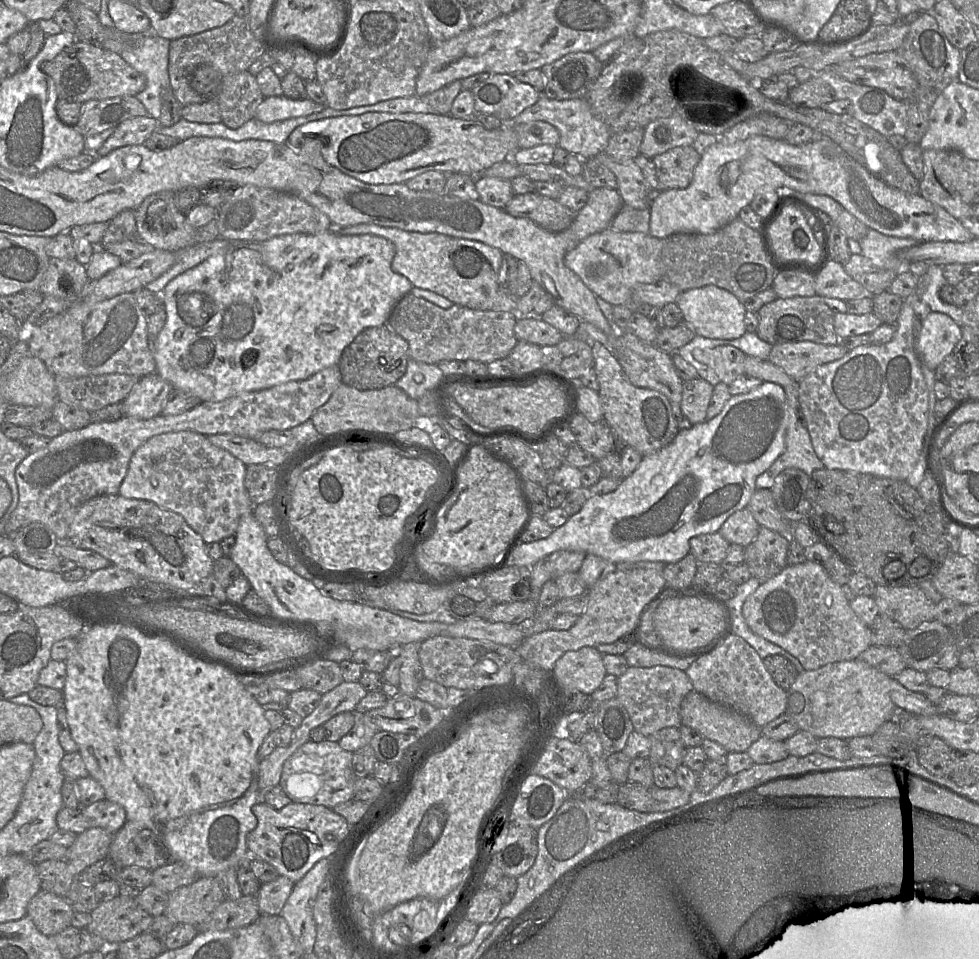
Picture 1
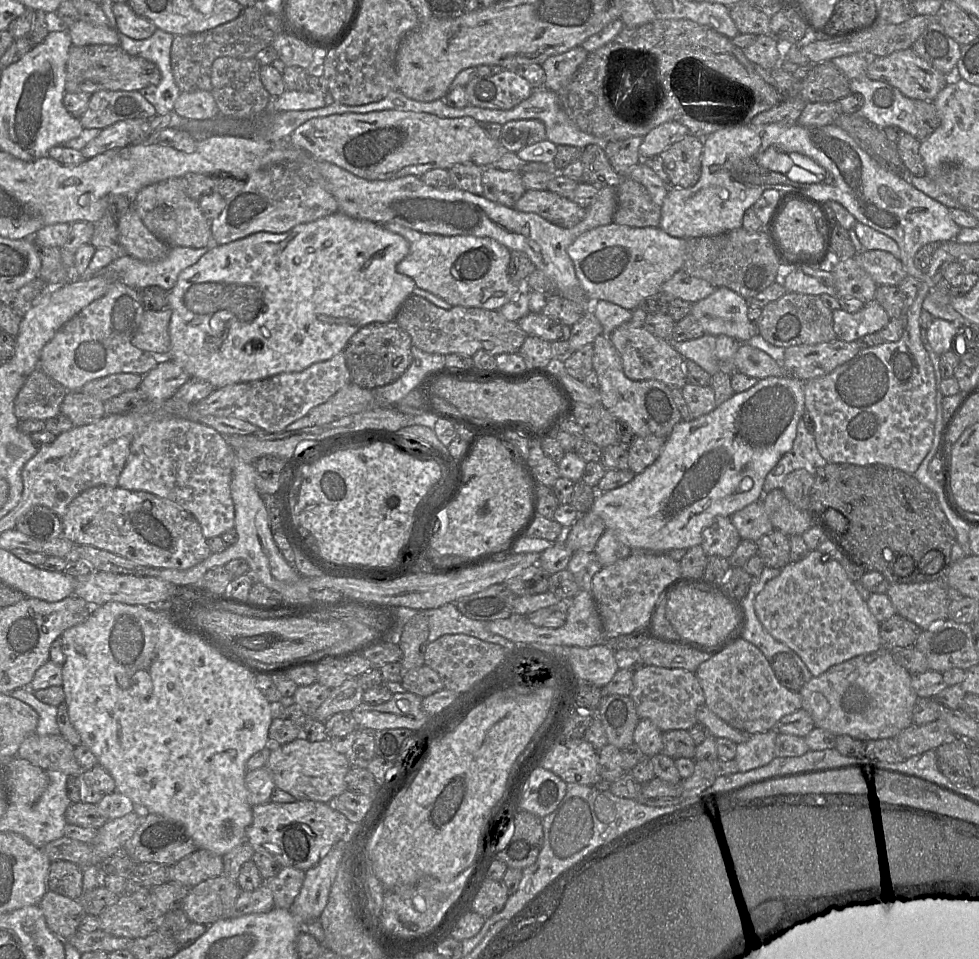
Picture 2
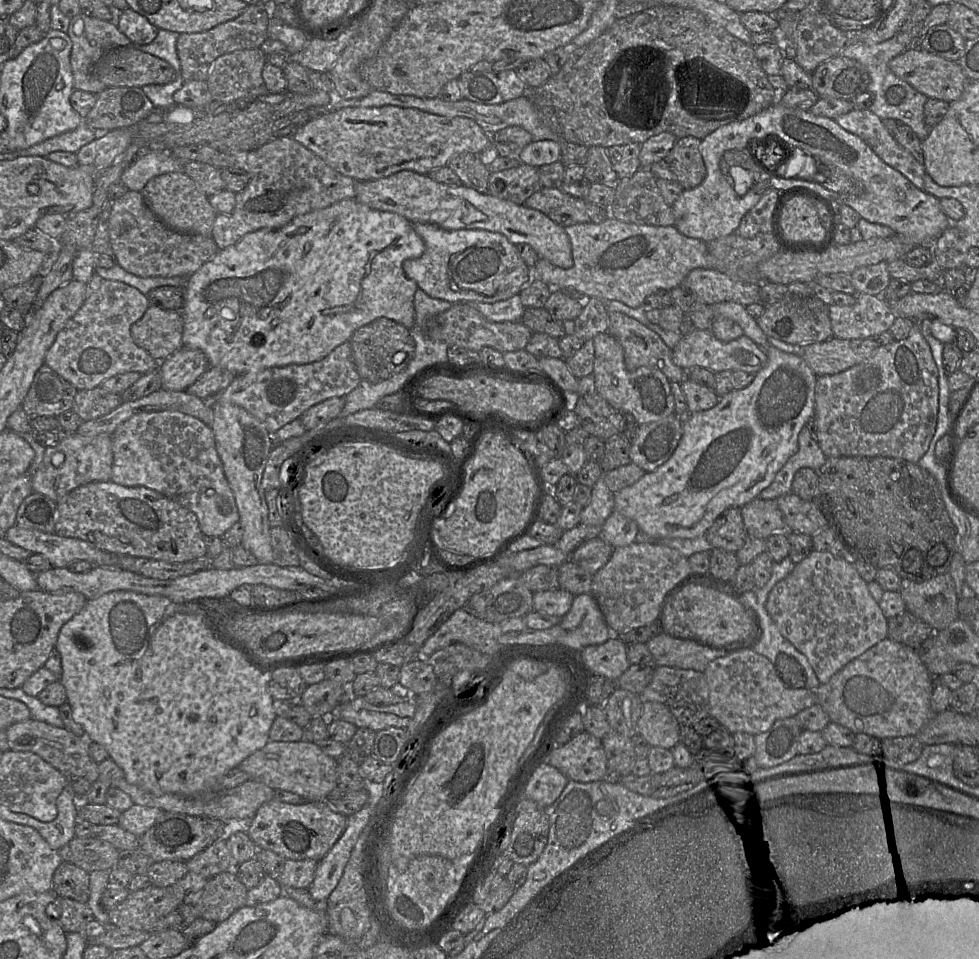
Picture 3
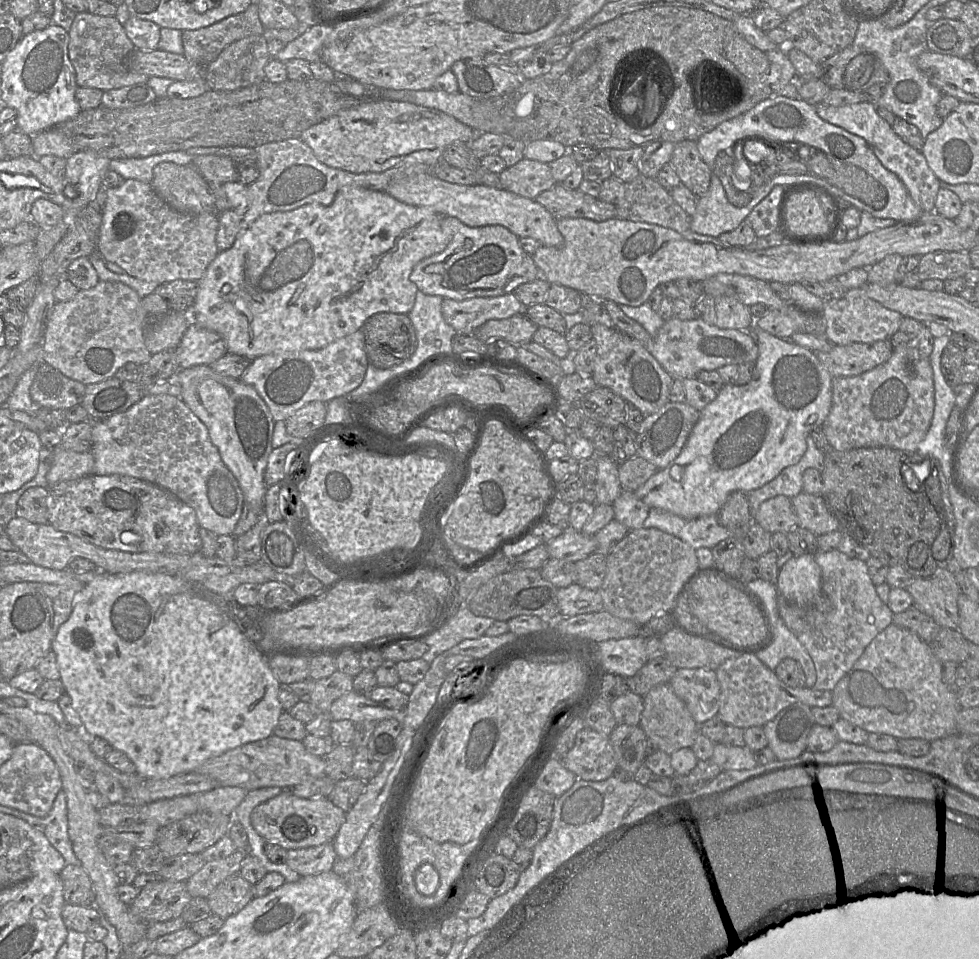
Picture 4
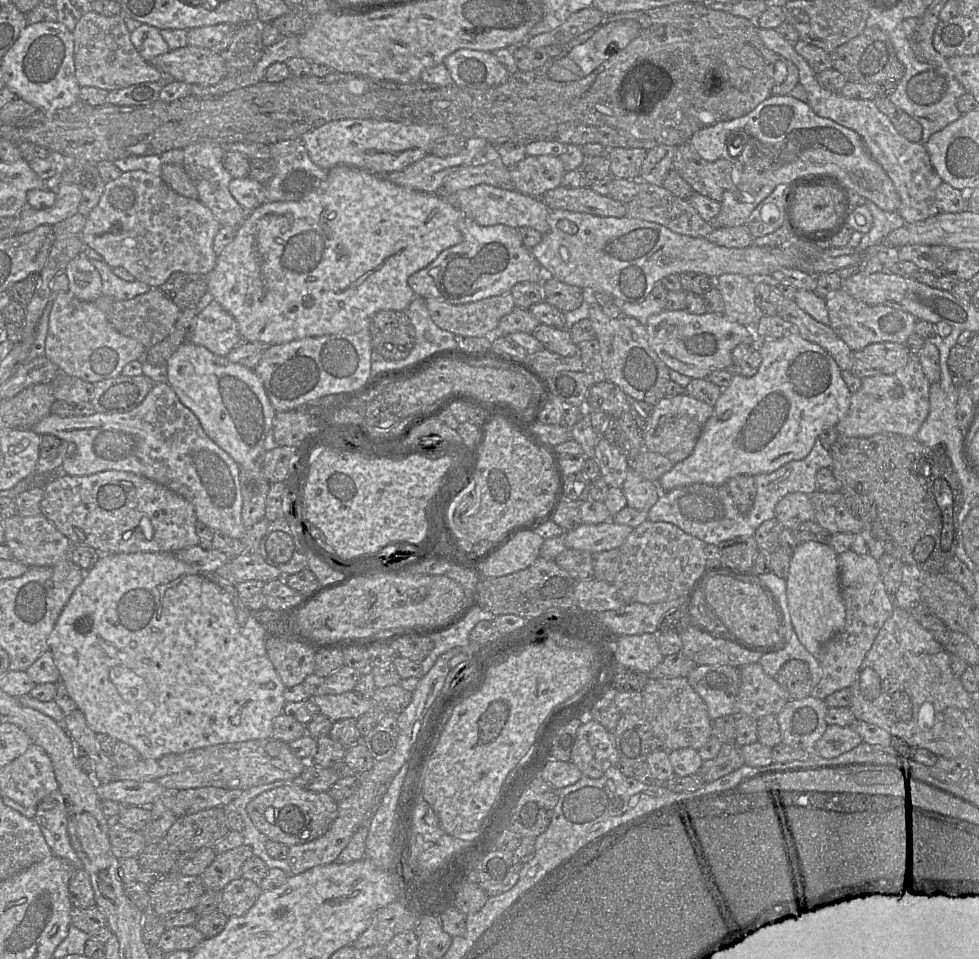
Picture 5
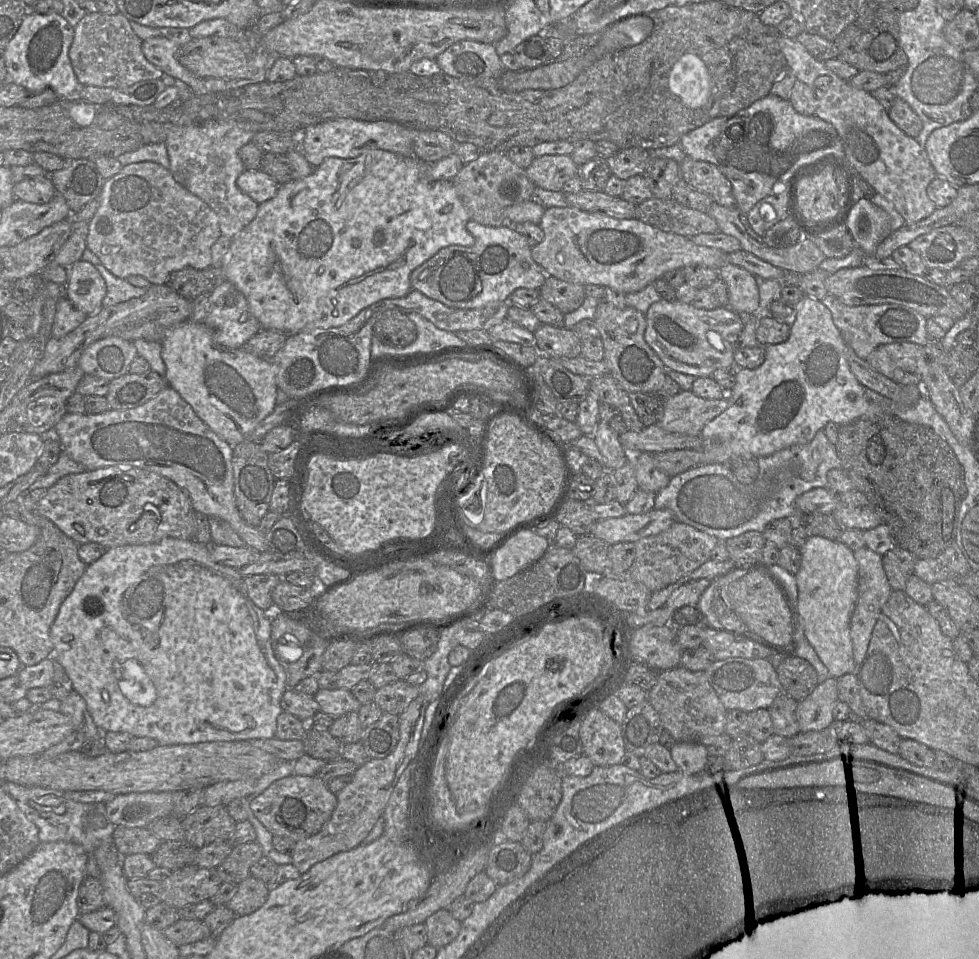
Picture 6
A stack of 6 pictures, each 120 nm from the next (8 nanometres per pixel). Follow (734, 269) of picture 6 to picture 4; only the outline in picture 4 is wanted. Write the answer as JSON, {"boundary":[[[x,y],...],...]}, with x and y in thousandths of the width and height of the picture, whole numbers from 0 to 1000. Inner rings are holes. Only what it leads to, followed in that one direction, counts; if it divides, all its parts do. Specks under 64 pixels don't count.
{"boundary":[[[736,309],[731,311],[730,339],[737,343],[765,345],[768,338],[768,327],[764,319],[754,313]]]}

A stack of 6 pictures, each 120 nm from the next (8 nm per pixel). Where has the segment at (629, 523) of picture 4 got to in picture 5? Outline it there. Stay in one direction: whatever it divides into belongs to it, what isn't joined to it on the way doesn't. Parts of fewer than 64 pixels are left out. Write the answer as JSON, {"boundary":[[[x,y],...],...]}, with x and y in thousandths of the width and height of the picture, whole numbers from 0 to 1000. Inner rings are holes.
{"boundary":[[[645,488],[640,491],[634,510],[640,528],[657,533],[663,533],[675,516],[671,503],[656,498]]]}

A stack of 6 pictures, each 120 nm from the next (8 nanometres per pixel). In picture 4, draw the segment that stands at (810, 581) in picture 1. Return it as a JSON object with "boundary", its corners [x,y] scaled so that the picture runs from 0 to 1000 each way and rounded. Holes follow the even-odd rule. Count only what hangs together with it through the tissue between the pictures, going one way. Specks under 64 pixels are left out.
{"boundary":[[[855,572],[846,576],[834,575],[831,583],[839,593],[841,621],[838,624],[838,628],[830,632],[816,633],[795,620],[794,632],[800,649],[823,676],[831,690],[834,711],[827,718],[850,721],[894,663],[912,649],[913,639],[897,621],[884,585],[866,581]]]}

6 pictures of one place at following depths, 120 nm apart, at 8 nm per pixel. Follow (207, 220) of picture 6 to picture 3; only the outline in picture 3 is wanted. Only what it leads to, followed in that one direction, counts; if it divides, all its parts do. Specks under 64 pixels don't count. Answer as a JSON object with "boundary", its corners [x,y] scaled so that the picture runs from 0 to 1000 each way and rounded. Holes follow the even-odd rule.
{"boundary":[[[136,198],[115,210],[111,247],[117,274],[146,290],[194,288],[224,262],[217,246],[186,243],[171,237],[149,214],[145,201]]]}

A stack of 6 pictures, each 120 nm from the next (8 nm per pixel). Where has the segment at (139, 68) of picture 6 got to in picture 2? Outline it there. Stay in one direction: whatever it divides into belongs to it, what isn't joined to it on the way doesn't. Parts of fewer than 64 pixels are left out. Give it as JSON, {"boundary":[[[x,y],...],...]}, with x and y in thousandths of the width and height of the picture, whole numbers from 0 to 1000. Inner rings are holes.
{"boundary":[[[81,20],[69,33],[76,48],[122,47],[122,33],[112,27],[99,27]]]}

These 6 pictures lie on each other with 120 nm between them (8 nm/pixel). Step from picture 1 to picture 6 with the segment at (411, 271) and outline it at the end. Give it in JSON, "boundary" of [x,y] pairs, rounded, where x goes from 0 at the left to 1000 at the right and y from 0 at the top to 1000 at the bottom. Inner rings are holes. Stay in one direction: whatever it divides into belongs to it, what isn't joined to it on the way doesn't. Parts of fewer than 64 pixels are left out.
{"boundary":[[[480,228],[476,239],[484,247],[484,255],[460,255],[449,260],[421,282],[421,301],[457,320],[486,322],[502,315],[520,315],[520,309],[529,300],[551,302],[556,296],[558,286],[544,271],[538,249],[522,234],[501,237]]]}

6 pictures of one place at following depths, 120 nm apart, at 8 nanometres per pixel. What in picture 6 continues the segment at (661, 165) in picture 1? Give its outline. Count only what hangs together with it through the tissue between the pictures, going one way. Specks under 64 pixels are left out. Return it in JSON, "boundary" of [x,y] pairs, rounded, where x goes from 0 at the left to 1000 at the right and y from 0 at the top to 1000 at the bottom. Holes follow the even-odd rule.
{"boundary":[[[702,163],[694,175],[696,187],[706,196],[721,201],[736,215],[751,216],[748,193],[729,171]]]}

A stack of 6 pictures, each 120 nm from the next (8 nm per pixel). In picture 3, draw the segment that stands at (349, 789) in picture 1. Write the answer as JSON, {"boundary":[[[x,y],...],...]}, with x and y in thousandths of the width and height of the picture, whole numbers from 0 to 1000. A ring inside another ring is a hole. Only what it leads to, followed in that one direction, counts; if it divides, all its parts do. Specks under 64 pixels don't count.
{"boundary":[[[275,773],[269,780],[250,790],[243,799],[254,808],[254,812],[269,816],[278,824],[290,824],[301,827],[312,835],[332,834],[333,830],[344,820],[344,794],[332,785],[319,773],[301,774]]]}

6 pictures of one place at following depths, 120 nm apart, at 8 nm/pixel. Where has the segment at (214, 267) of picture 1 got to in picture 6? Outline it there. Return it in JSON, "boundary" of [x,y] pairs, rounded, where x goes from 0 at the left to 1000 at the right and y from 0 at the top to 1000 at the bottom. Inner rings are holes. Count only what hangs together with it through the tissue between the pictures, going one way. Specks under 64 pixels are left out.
{"boundary":[[[378,155],[363,165],[335,164],[314,185],[285,193],[279,206],[264,214],[260,227],[236,250],[234,264],[228,281],[228,290],[238,295],[251,310],[256,326],[266,336],[268,343],[283,344],[295,349],[324,342],[341,342],[354,337],[369,323],[398,311],[409,311],[421,301],[419,286],[449,260],[460,255],[482,257],[484,247],[477,241],[480,225],[462,192],[462,189],[438,187],[438,172],[423,164]]]}

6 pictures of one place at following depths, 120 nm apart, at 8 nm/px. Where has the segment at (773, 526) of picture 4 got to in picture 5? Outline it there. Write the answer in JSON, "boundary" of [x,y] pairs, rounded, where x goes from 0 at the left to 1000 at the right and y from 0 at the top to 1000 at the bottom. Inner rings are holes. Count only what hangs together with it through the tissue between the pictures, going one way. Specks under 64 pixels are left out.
{"boundary":[[[811,513],[801,517],[793,527],[792,540],[801,552],[809,553],[818,544],[831,542],[832,534],[825,515]]]}

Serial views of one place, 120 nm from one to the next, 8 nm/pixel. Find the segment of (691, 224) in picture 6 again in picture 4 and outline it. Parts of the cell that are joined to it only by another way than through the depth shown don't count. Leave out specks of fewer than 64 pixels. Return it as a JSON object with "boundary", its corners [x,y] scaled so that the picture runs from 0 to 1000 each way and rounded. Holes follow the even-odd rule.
{"boundary":[[[652,182],[647,189],[638,191],[637,205],[628,215],[629,226],[632,228],[671,234],[692,242],[706,241],[706,225],[688,210],[683,199],[670,186]]]}

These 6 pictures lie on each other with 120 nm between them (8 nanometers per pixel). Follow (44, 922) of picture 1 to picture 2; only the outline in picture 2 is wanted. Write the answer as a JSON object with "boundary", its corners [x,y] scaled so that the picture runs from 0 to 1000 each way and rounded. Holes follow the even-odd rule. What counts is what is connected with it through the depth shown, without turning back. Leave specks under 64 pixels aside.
{"boundary":[[[48,929],[39,945],[44,951],[50,969],[64,980],[76,975],[89,954],[81,938]]]}

